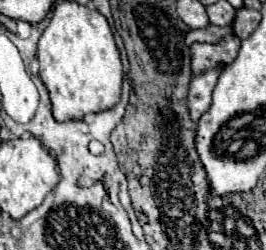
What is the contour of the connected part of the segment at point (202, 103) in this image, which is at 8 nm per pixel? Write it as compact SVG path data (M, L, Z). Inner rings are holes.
M209 70L201 76L195 76L189 84L189 94L185 100L185 106L189 110L191 120L199 120L201 114L211 106L211 92L217 84L219 78L219 70Z

